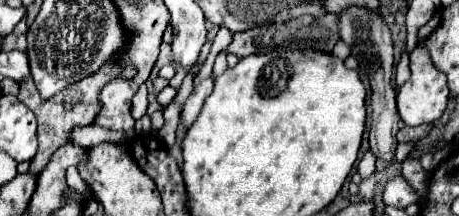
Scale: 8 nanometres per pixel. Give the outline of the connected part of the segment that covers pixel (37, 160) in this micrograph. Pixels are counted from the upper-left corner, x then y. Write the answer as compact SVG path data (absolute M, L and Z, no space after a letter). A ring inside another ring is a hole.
M99 69L97 73L85 77L83 81L69 85L67 89L59 91L55 97L51 99L41 99L39 91L35 87L35 83L31 81L31 77L27 81L23 81L19 87L19 101L23 101L37 117L37 137L39 137L39 149L37 155L31 159L31 173L41 173L43 167L47 165L47 161L51 159L51 155L55 153L57 147L61 147L67 141L67 133L77 127L77 125L91 125L95 113L99 111L99 103L97 103L97 95L99 95L99 85L103 85L103 81L107 81L107 69Z

